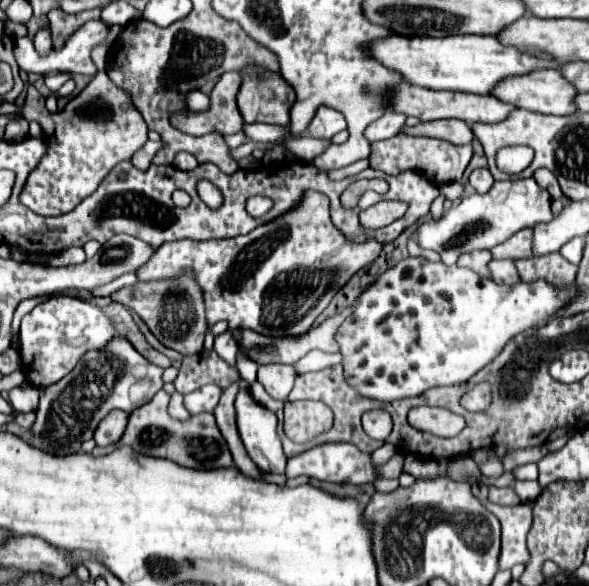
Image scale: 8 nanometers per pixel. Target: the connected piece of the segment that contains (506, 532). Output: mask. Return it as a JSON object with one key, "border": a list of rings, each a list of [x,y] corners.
{"border":[[[484,501],[486,509],[494,513],[502,525],[502,549],[500,549],[500,569],[512,569],[516,563],[528,565],[530,555],[526,549],[526,533],[532,525],[532,503],[520,503],[514,507],[494,505]]]}

